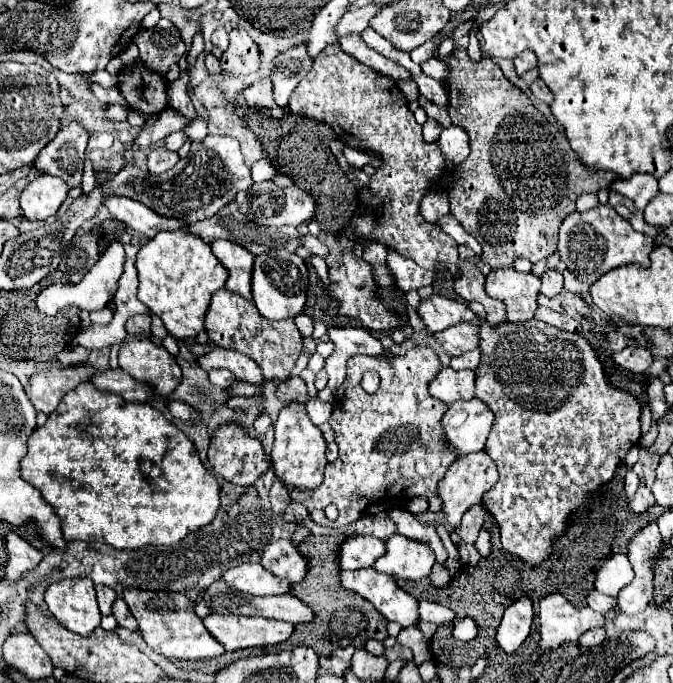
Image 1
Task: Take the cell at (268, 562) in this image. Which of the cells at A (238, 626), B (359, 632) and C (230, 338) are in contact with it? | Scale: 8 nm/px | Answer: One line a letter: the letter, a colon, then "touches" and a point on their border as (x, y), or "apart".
A: apart
B: touches (306, 562)
C: apart

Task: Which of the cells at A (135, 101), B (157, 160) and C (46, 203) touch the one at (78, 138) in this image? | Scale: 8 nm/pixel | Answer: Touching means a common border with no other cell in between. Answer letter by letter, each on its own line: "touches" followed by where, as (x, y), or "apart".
A: apart
B: apart
C: touches (56, 176)

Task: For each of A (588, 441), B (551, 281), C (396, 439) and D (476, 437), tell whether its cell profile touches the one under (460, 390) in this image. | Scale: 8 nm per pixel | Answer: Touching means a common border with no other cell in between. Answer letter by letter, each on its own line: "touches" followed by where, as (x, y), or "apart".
A: touches (474, 383)
B: apart
C: touches (430, 393)
D: touches (461, 400)

